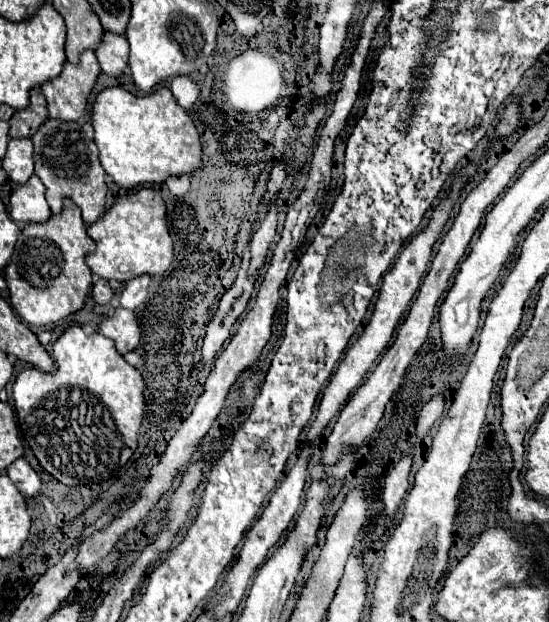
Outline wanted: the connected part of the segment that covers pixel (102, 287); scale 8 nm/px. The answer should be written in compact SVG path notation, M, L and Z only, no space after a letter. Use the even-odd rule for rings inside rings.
M96 279L94 283L92 283L92 297L100 303L100 305L104 305L104 303L108 303L110 299L112 299L112 295L114 295L114 291L112 291L112 287L110 287L110 283L106 281L106 279Z

